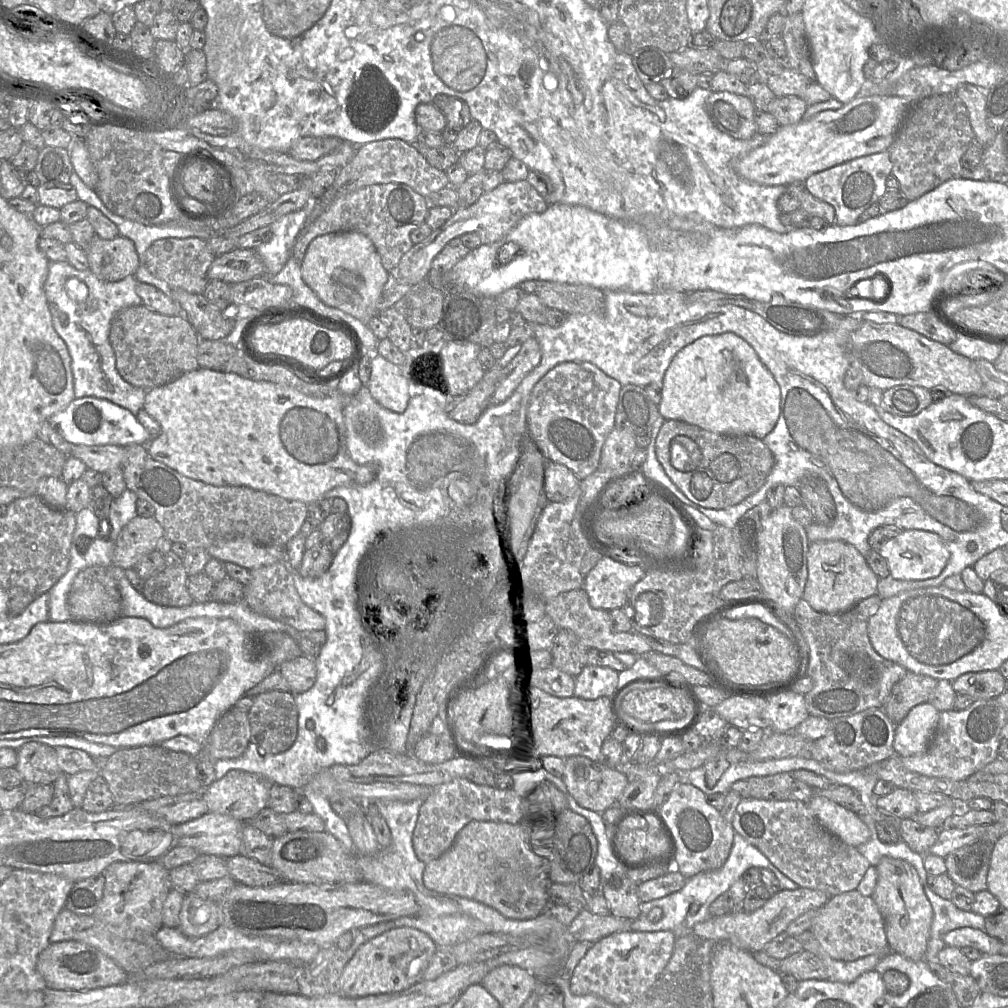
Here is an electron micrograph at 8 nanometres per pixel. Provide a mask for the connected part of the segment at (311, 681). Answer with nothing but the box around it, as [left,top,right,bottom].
[278,655,317,695]

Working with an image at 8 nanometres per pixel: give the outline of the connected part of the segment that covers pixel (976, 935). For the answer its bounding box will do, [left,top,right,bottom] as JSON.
[943,927,1002,954]

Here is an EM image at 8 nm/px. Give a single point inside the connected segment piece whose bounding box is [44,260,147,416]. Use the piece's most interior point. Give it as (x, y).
(82, 306)

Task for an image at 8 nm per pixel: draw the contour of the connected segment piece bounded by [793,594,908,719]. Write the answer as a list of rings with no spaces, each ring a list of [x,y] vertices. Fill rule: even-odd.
[[[875,594],[839,614],[818,612],[803,598],[797,603],[793,615],[809,648],[804,677],[810,676],[813,681],[812,690],[804,695],[809,715],[834,719],[868,708],[883,709],[893,686],[908,672],[900,664],[879,655],[870,642],[868,622],[882,600]]]

